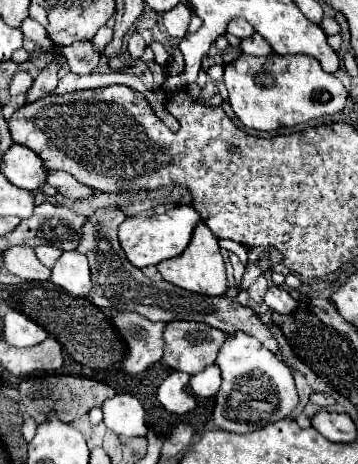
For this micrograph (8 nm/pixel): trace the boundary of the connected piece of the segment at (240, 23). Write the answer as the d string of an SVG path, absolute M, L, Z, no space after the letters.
M239 17L239 19L231 19L231 21L229 21L227 31L229 31L231 35L235 35L235 37L243 39L243 37L251 37L255 29L249 25L249 21L245 21L245 19L241 19L241 17Z

